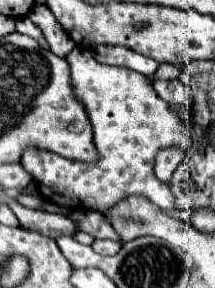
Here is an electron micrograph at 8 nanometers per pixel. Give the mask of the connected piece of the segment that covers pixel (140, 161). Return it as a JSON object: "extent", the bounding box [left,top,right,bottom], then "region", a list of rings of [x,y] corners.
{"extent":[22,47,192,211],"region":[[[76,47],[66,59],[68,59],[71,69],[74,93],[86,107],[92,123],[94,144],[101,158],[96,165],[86,165],[86,163],[78,163],[78,161],[60,157],[58,153],[52,153],[52,151],[40,149],[40,147],[28,147],[22,155],[22,167],[32,175],[42,199],[48,203],[54,203],[58,207],[66,207],[66,209],[94,211],[94,209],[110,209],[120,199],[138,193],[138,195],[148,197],[162,209],[178,209],[176,195],[170,193],[170,187],[154,175],[154,161],[162,149],[178,147],[178,149],[182,149],[182,153],[186,153],[192,147],[190,133],[188,133],[188,127],[184,121],[184,115],[190,109],[192,101],[188,101],[186,105],[172,105],[154,91],[150,79],[144,77],[142,73],[126,69],[126,67],[102,65],[84,47]]]}

